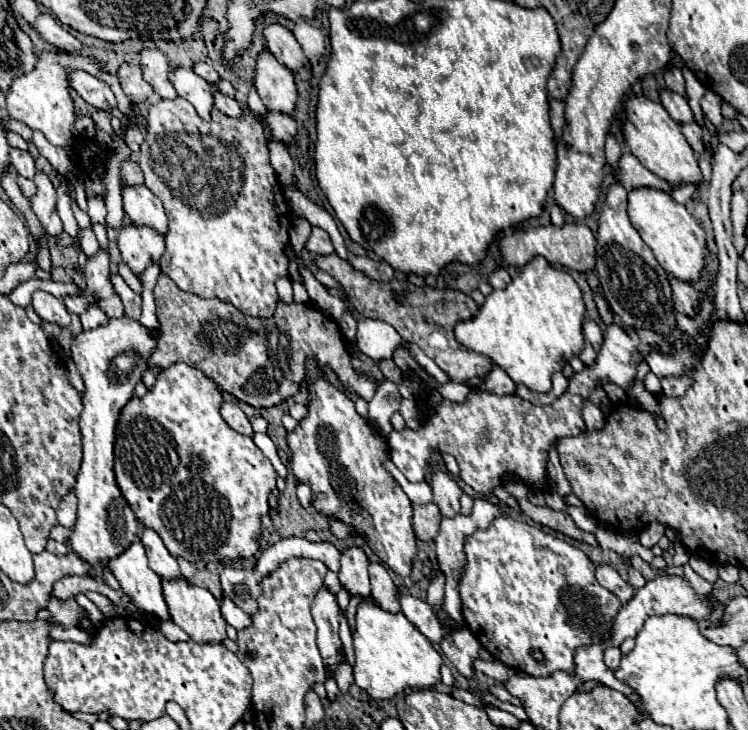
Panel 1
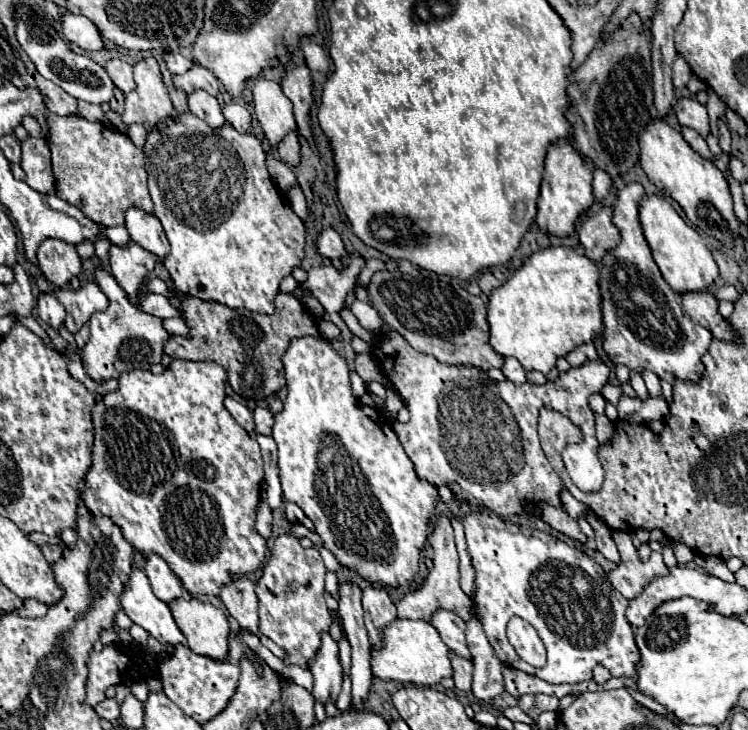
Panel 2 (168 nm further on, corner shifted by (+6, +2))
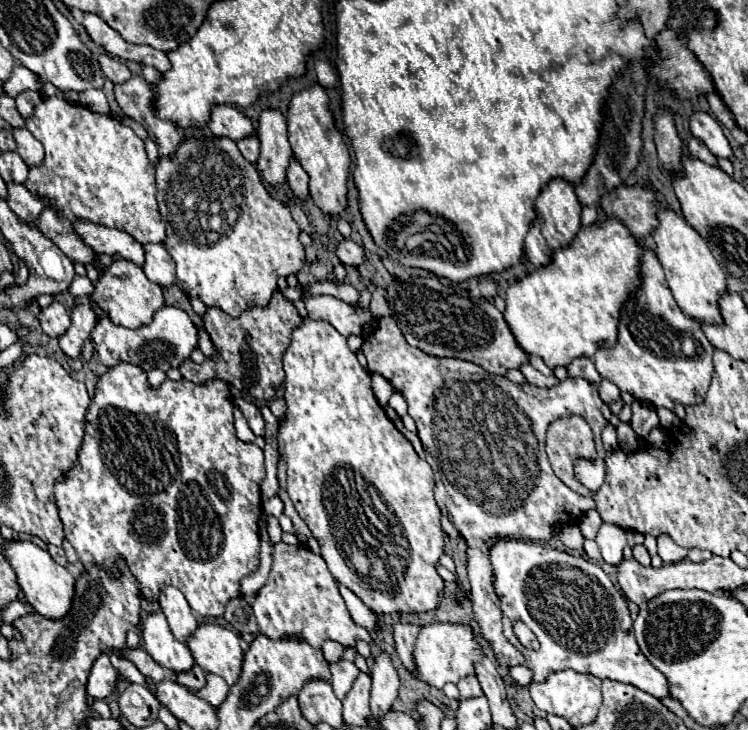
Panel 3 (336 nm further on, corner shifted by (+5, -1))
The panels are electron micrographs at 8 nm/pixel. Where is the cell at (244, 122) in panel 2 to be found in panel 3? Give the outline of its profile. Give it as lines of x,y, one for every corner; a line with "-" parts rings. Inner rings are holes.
246,136
246,138
242,138
240,142
238,142
238,148
240,148
240,152
242,152
242,156
246,158
246,160
250,160
252,164
256,164
256,160
258,160
258,152
260,152
260,140
258,140
258,136

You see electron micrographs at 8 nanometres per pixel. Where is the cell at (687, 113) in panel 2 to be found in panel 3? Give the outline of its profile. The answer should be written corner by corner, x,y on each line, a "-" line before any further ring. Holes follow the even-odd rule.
694,112
690,116
690,132
700,138
714,156
724,156
732,160
732,150
720,128
720,122
708,112

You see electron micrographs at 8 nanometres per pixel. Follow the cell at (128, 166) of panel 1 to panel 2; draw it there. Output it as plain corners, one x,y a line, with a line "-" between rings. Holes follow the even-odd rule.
47,111
47,145
51,149
51,169
55,175
55,193
75,205
89,219
101,225
125,225
127,209
153,213
153,201
147,191
147,171
143,151
119,131
103,123
87,121
79,115
55,115

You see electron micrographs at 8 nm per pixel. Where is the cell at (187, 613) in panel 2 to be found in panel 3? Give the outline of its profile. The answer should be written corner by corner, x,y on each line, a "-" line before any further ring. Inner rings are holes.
198,624
186,644
204,672
222,676
230,686
240,678
242,648
240,638
220,624

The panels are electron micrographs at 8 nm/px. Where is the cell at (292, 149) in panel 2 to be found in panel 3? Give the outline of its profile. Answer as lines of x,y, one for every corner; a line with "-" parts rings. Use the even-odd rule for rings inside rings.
294,156
290,158
286,178
288,178
288,184
294,192
294,196
300,198
300,200
306,200
306,196
308,196
308,174
304,172
304,168
300,166
300,162

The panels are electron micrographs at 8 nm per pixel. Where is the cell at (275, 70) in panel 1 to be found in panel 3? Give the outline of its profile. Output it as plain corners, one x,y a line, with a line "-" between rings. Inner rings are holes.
264,108
258,122
258,138
262,144
258,170
266,182
280,186
284,182
284,172
292,156
286,118
278,108

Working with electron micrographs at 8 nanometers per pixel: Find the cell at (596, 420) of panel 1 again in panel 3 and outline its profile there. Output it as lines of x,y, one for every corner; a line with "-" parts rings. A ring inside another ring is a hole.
602,378
602,382
598,384
598,394
600,394
600,398
602,398
604,404
612,404
612,402
616,402
616,400
620,398
618,386
614,386
614,384
612,384
610,380
606,380
606,378

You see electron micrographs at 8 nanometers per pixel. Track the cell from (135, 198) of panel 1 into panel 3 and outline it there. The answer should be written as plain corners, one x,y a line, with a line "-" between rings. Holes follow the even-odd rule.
142,244
142,248
144,248
142,268
146,276
160,286
174,284
174,260
164,248
164,244

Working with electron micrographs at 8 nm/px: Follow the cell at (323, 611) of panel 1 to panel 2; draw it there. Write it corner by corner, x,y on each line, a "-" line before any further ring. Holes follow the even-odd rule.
323,633
323,643
317,653
315,665
311,667
313,673
313,689
311,695
317,703
325,705
327,701
335,701
337,695
341,693
343,685
343,673
341,673
341,663
339,663
339,647
331,639
329,633

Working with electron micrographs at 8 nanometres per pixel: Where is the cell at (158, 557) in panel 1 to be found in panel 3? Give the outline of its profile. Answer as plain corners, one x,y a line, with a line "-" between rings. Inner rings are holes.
166,586
160,590
158,604
160,604
170,628
172,628
172,634
178,640
186,642
186,636
190,636
196,630
198,620
192,614
192,608
188,606
184,594
174,586

